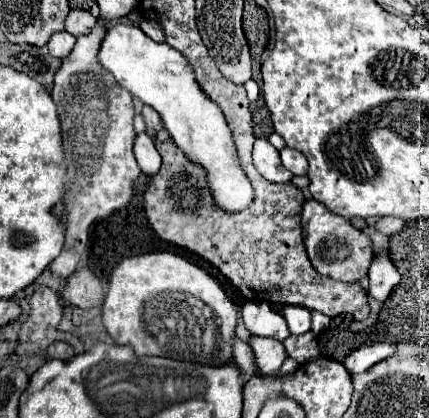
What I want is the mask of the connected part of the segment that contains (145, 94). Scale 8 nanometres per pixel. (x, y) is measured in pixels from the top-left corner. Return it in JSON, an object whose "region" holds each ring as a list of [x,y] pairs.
{"region":[[[113,24],[107,28],[97,58],[99,64],[109,74],[113,74],[119,86],[123,86],[143,104],[149,104],[161,114],[163,124],[173,136],[175,144],[193,162],[201,164],[207,170],[207,182],[219,208],[227,212],[239,212],[251,204],[253,186],[239,166],[231,130],[223,118],[223,112],[197,86],[195,74],[183,54],[179,54],[165,42],[153,42],[139,26]]]}

